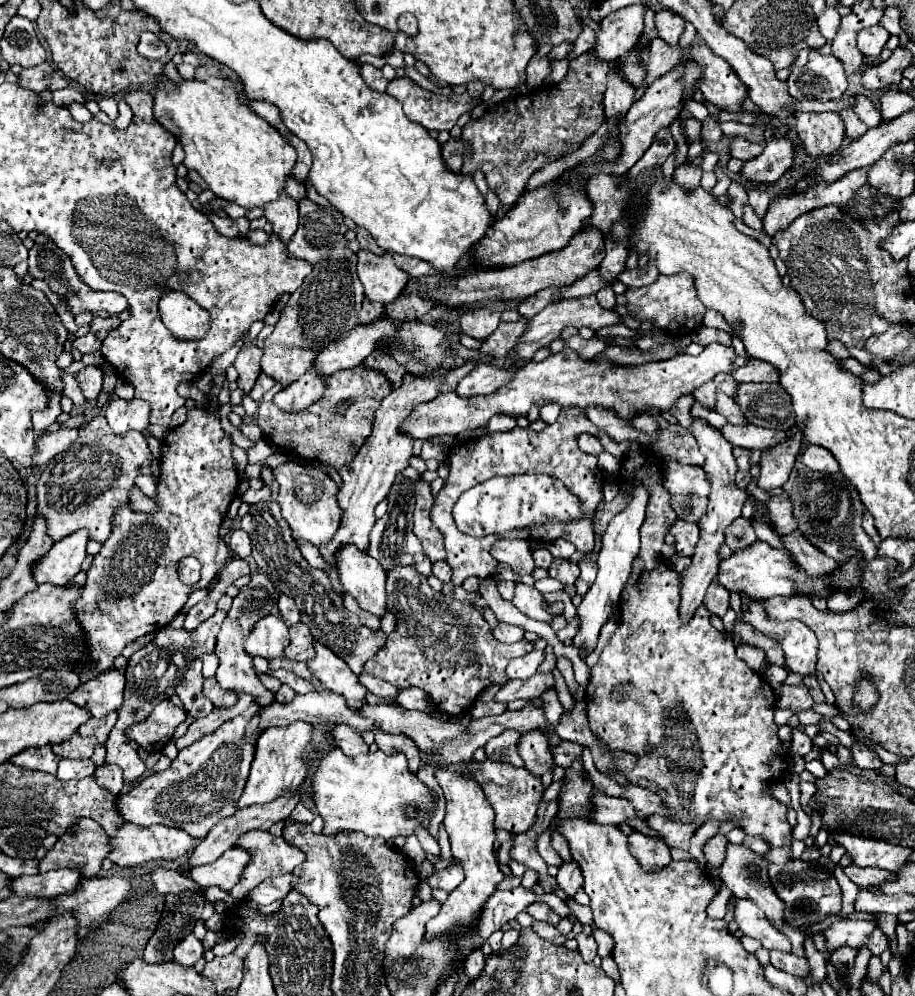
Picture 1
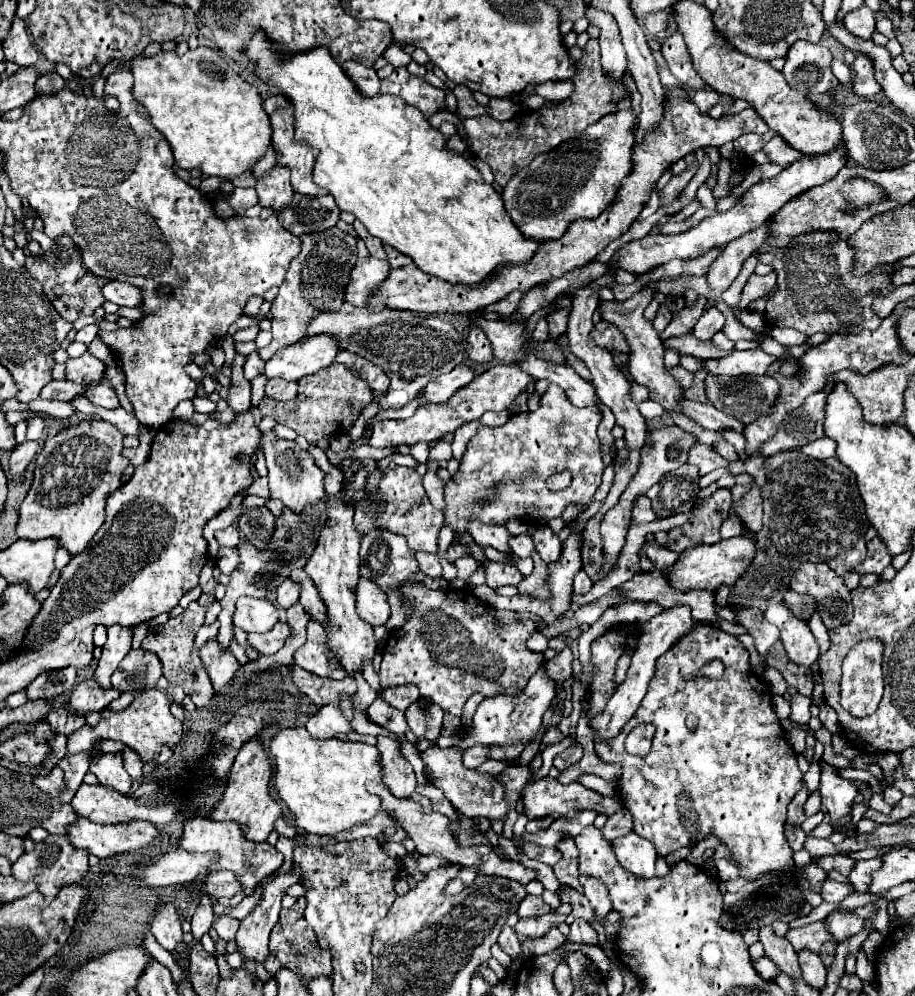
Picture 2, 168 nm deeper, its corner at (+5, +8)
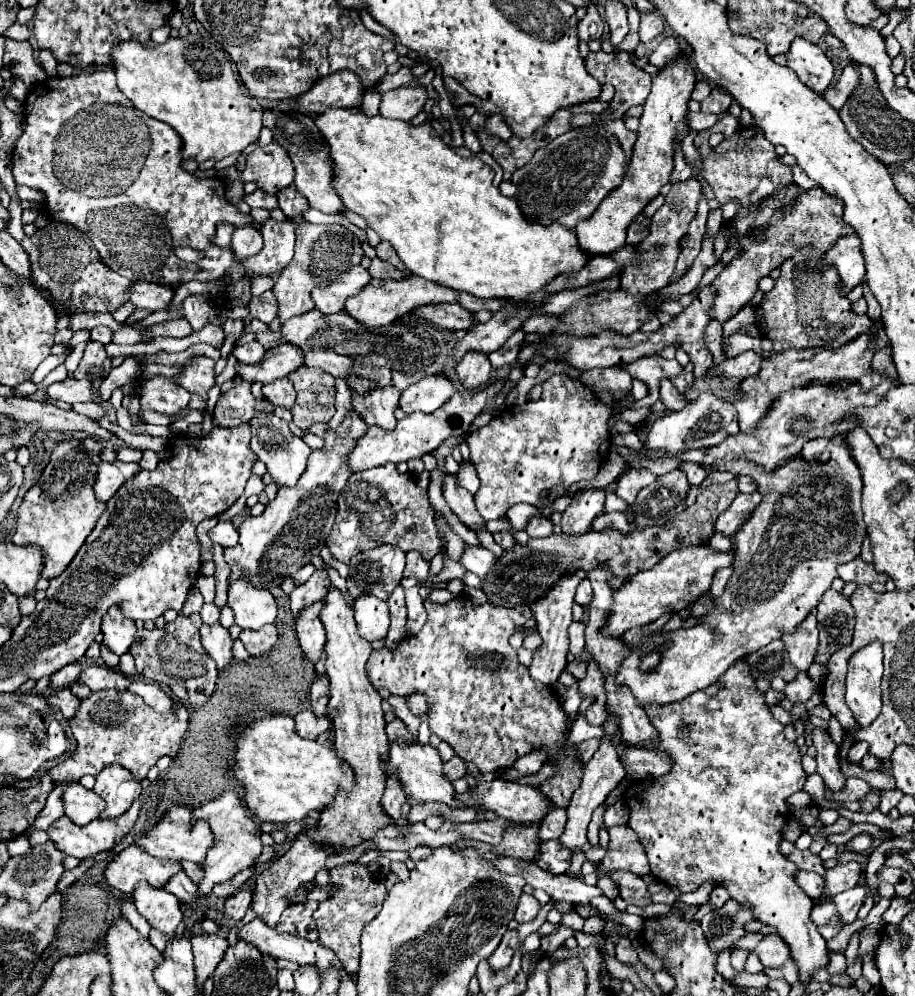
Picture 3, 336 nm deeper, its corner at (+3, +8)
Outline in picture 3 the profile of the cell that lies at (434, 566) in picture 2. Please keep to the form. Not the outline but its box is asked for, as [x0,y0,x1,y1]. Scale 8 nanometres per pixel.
[403,552,429,582]

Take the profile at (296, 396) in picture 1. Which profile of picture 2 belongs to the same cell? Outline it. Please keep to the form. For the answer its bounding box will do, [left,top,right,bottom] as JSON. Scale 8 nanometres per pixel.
[265,378,297,400]

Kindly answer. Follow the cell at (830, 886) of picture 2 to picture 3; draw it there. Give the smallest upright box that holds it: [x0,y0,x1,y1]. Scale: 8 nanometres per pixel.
[797,870,823,900]

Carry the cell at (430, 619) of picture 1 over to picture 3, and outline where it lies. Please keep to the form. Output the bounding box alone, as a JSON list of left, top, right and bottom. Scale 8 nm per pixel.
[367,596,583,808]

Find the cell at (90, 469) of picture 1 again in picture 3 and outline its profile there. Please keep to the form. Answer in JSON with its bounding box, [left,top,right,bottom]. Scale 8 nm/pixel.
[11,436,107,578]

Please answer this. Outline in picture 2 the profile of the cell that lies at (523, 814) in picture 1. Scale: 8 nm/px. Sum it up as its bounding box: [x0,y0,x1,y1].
[421,746,509,818]

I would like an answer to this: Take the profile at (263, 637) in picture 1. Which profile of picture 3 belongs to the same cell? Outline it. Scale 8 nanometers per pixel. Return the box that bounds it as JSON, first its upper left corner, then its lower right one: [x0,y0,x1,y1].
[227,580,277,630]

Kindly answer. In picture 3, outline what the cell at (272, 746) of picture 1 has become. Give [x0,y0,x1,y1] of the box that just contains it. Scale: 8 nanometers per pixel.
[193,790,263,896]

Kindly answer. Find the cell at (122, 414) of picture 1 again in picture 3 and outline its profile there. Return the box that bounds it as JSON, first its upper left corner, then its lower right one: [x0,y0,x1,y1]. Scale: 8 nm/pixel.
[47,378,97,404]

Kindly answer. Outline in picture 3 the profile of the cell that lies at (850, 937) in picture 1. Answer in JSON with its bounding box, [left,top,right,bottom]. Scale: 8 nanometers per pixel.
[753,934,791,968]

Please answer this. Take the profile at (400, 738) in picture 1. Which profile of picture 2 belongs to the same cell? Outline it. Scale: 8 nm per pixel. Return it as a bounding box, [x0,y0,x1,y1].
[381,748,415,798]

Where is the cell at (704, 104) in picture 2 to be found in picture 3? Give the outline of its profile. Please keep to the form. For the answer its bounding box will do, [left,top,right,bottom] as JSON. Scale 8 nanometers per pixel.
[691,80,711,102]

